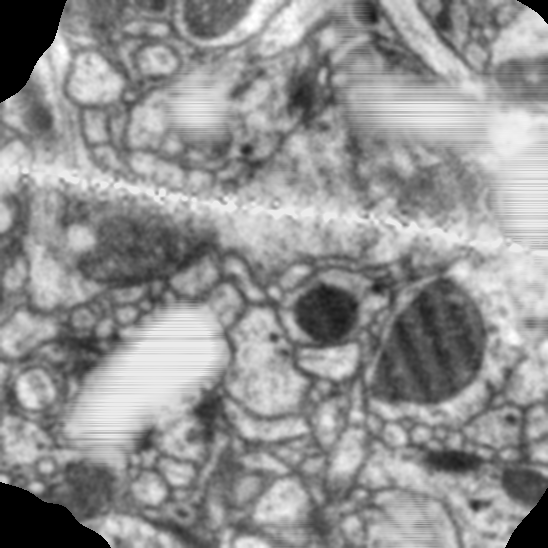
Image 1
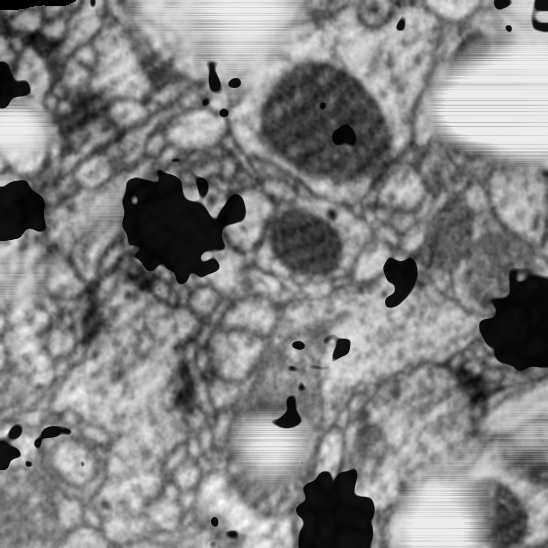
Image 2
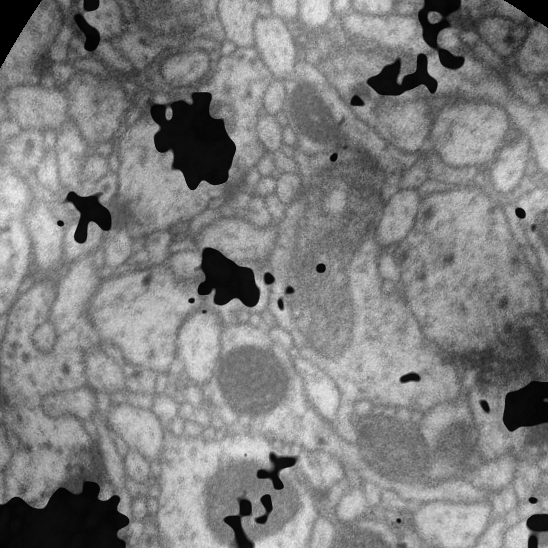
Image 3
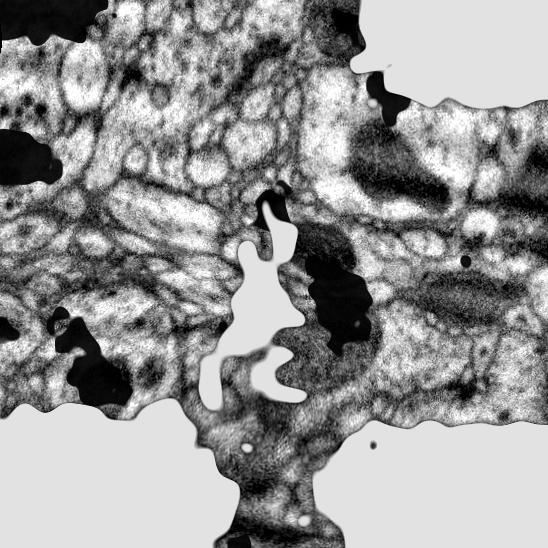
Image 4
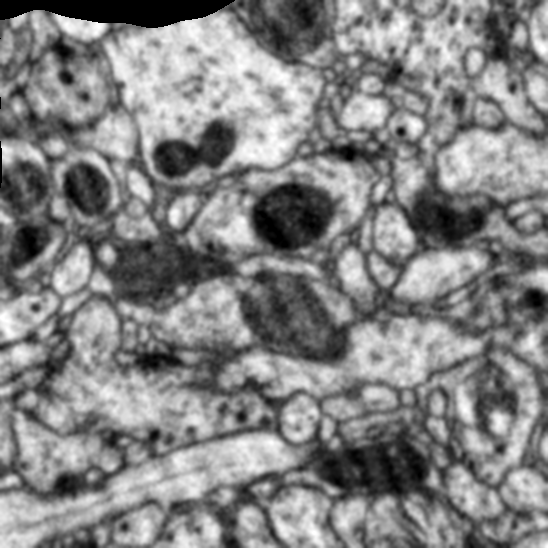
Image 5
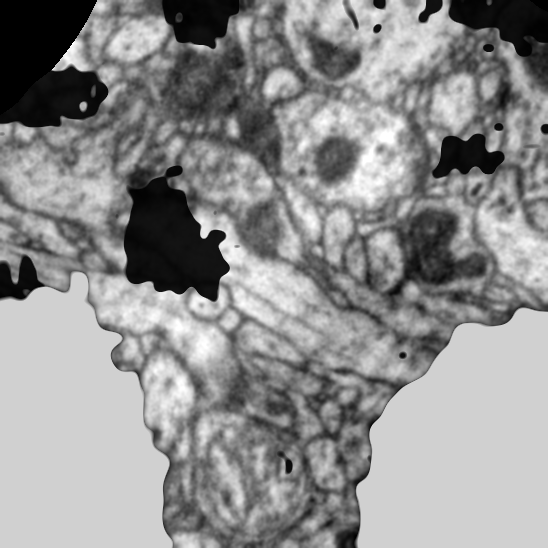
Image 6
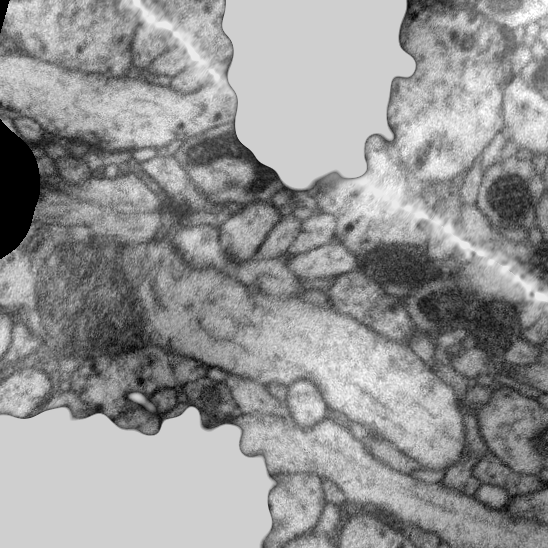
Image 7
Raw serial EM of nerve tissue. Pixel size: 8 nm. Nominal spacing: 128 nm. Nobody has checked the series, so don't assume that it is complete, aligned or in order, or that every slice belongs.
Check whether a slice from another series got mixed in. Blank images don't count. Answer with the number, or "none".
none

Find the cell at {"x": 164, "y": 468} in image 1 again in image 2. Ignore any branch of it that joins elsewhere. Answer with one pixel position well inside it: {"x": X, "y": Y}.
{"x": 85, "y": 258}

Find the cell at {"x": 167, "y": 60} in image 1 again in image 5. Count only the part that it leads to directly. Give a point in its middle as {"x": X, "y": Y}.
{"x": 253, "y": 534}

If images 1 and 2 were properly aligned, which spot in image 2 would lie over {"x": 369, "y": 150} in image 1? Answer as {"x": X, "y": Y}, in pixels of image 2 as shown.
{"x": 443, "y": 306}

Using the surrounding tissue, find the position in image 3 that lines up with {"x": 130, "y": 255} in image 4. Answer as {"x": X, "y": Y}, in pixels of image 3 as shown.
{"x": 124, "y": 244}

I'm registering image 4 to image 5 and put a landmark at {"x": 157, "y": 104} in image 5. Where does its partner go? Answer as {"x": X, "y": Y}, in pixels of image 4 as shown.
{"x": 458, "y": 144}

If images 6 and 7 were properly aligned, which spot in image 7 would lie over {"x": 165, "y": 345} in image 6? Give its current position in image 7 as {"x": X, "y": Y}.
{"x": 315, "y": 483}

